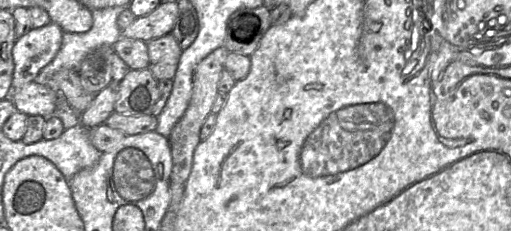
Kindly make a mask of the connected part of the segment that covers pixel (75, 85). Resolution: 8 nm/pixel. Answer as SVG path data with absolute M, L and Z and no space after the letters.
M62 69L48 83L40 84L50 86L56 93L62 93L78 114L83 113L95 97L83 88L77 69Z

